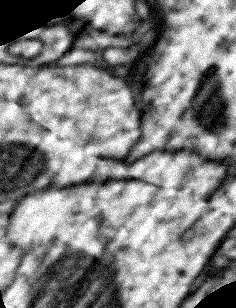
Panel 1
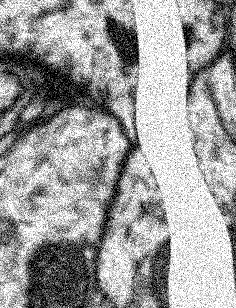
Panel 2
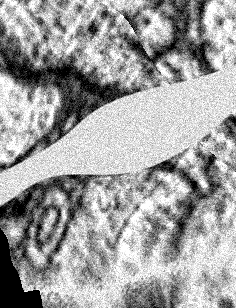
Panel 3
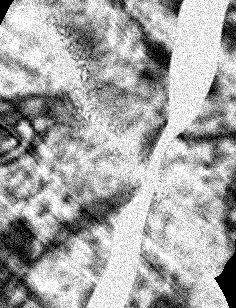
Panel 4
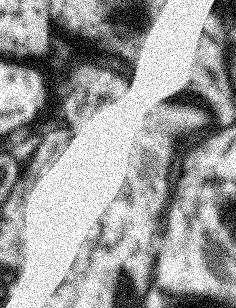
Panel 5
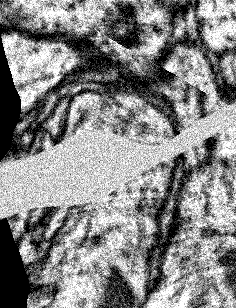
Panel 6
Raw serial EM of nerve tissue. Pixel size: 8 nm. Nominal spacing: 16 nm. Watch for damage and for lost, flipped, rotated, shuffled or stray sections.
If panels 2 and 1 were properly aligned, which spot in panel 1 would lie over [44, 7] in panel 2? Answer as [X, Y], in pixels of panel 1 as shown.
[209, 19]

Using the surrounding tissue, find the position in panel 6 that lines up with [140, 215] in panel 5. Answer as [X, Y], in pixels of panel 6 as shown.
[123, 200]

